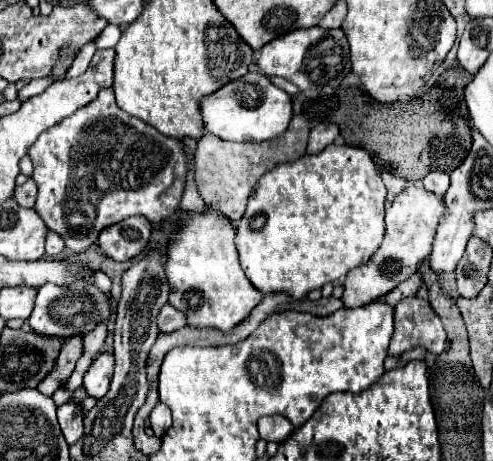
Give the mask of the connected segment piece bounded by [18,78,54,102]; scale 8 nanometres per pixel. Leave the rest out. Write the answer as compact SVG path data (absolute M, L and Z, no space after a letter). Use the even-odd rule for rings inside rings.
M36 78L36 80L30 80L24 88L18 90L18 98L24 102L28 98L32 98L34 94L40 94L44 88L48 88L48 84L52 84L54 80L48 80L48 78Z

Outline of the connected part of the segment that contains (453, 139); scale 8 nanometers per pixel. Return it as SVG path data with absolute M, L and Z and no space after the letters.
M464 68L444 70L442 76L438 78L438 82L428 90L430 94L434 94L434 98L438 94L438 104L436 106L432 106L428 100L424 100L426 96L414 98L414 100L410 100L410 104L400 104L400 102L382 104L382 102L372 100L360 88L338 88L330 96L320 96L320 98L306 100L304 102L304 114L312 120L316 120L316 116L318 116L318 120L322 120L322 122L338 124L340 134L346 140L346 144L362 146L364 150L368 150L370 156L374 158L374 164L380 166L382 170L388 170L394 176L400 176L404 180L422 180L432 170L444 170L444 172L456 170L470 152L468 148L472 146L472 130L470 130L470 122L468 122L468 108L466 108L466 100L464 100L464 88L472 78L474 76L470 72L464 72Z

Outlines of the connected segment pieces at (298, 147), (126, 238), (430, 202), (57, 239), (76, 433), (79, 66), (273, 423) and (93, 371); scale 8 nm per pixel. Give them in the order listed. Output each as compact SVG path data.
M294 116L290 122L290 128L274 138L274 140L266 140L266 142L226 142L220 140L218 136L212 134L204 134L198 140L198 148L194 154L194 180L198 186L198 192L202 196L202 200L206 202L206 206L220 208L220 212L224 216L228 216L232 222L238 222L244 216L246 210L246 200L252 194L258 178L272 170L274 166L282 164L282 162L290 162L296 160L300 156L306 154L306 142L308 142L308 134L310 134L310 120L306 116Z
M130 216L100 232L100 250L112 260L130 260L148 248L150 232L150 222L144 216Z
M414 186L402 190L392 202L392 206L386 210L386 234L382 246L372 254L372 258L366 264L352 268L346 276L344 294L342 294L344 308L366 306L378 300L380 296L388 294L392 288L408 280L412 274L416 274L418 264L424 258L428 258L432 252L436 224L442 214L444 214L444 204L432 192Z
M48 232L48 238L46 238L46 254L48 256L58 256L60 252L64 250L64 240L62 240L62 236L58 236L56 232Z
M66 402L64 406L58 408L58 422L60 422L62 434L68 440L68 444L74 444L82 436L84 432L82 418L84 418L82 410L74 402Z
M94 42L84 44L84 46L80 48L74 64L72 64L72 70L68 70L68 76L66 76L66 78L76 78L76 76L84 74L86 68L88 68L88 64L90 64L90 60L92 60L92 56L94 56L94 52L96 52L96 44L94 44Z
M264 416L258 420L258 430L266 442L284 442L296 428L284 416Z
M100 352L84 376L84 386L90 396L102 398L108 392L114 374L114 354Z

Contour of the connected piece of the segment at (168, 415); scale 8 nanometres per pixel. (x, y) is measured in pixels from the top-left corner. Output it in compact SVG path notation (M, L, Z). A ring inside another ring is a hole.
M158 402L154 406L154 410L150 412L150 426L154 430L154 436L160 438L170 428L170 424L172 424L172 412L170 412L170 408L166 404Z

